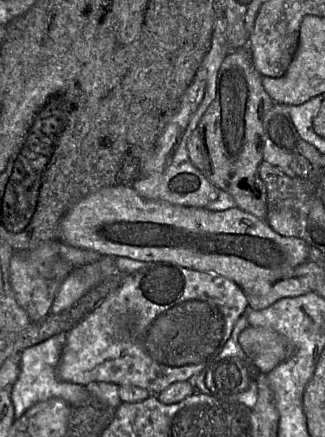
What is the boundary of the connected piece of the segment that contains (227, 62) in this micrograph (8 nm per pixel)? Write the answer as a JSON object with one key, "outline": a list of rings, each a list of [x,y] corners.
{"outline":[[[248,46],[232,49],[219,68],[216,96],[198,123],[205,149],[206,178],[230,194],[236,208],[263,220],[267,217],[267,191],[258,168],[263,161],[263,118],[273,103],[262,85],[262,75],[253,65]]]}

